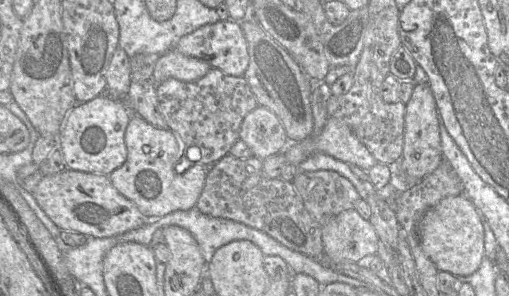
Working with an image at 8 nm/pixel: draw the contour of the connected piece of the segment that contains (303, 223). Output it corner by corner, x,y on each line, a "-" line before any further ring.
229,154
214,163
206,174
195,207
205,215
230,219
262,231
285,247
310,258
324,254
322,226
306,210
293,183
266,177
263,160
257,157
239,159

